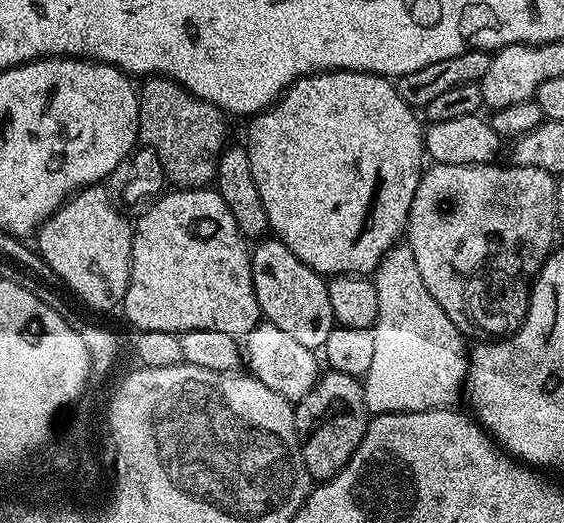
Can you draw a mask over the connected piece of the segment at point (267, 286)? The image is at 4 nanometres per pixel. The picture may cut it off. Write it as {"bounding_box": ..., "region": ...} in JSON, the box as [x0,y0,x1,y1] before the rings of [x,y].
{"bounding_box":[250,239,337,350],"region":[[[263,239],[250,250],[253,291],[257,295],[260,314],[281,327],[292,339],[305,347],[322,350],[325,339],[337,328],[333,306],[329,304],[329,291],[324,274],[313,271],[285,243],[278,239]]]}

